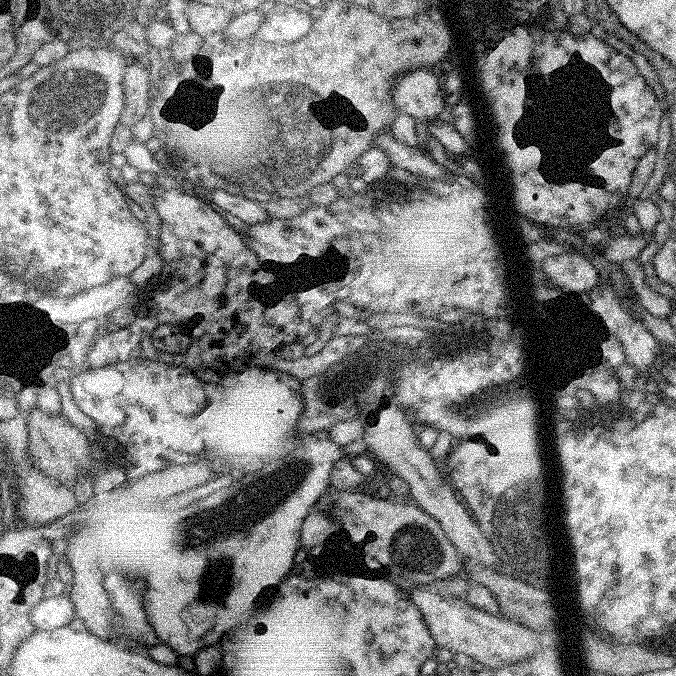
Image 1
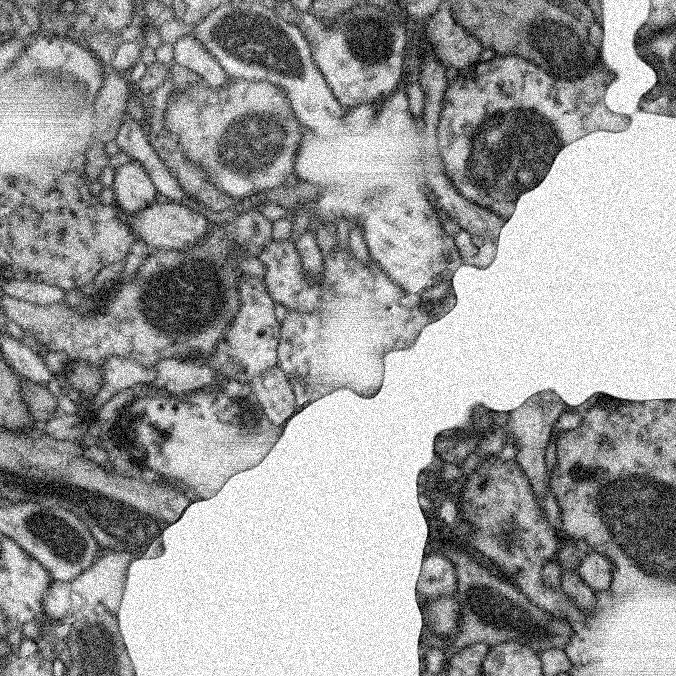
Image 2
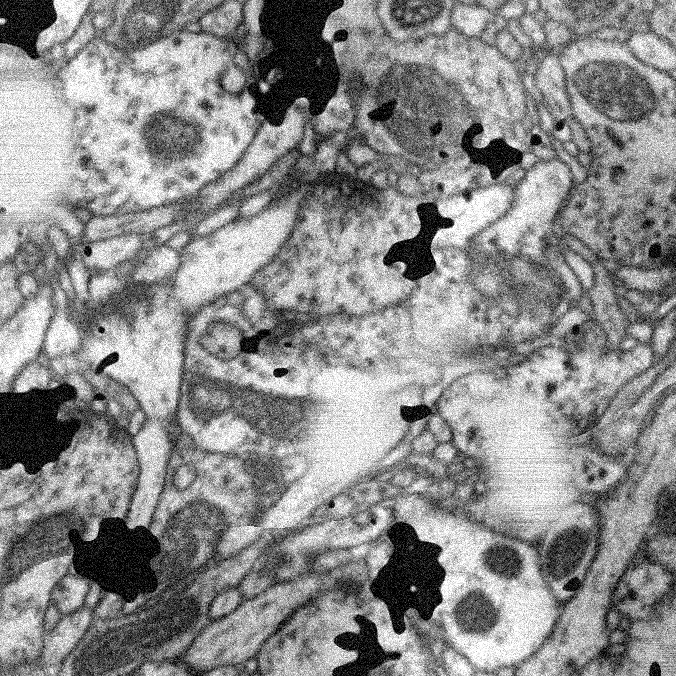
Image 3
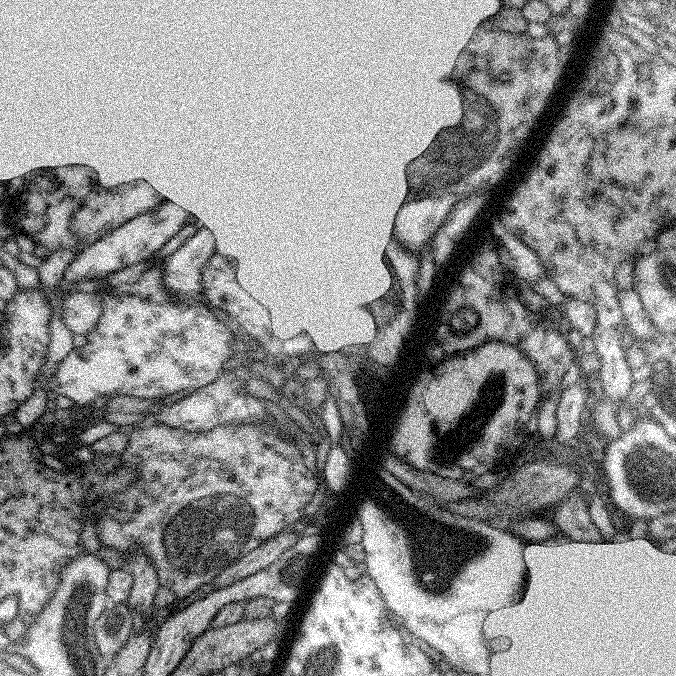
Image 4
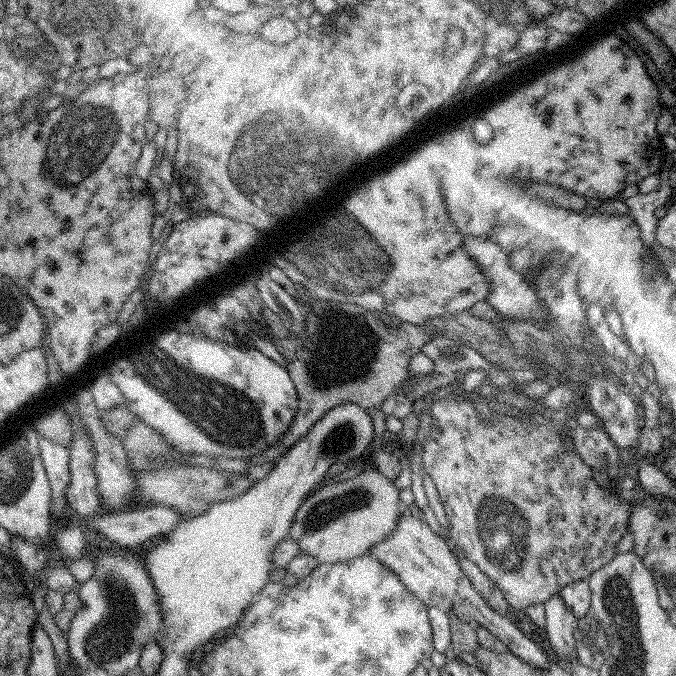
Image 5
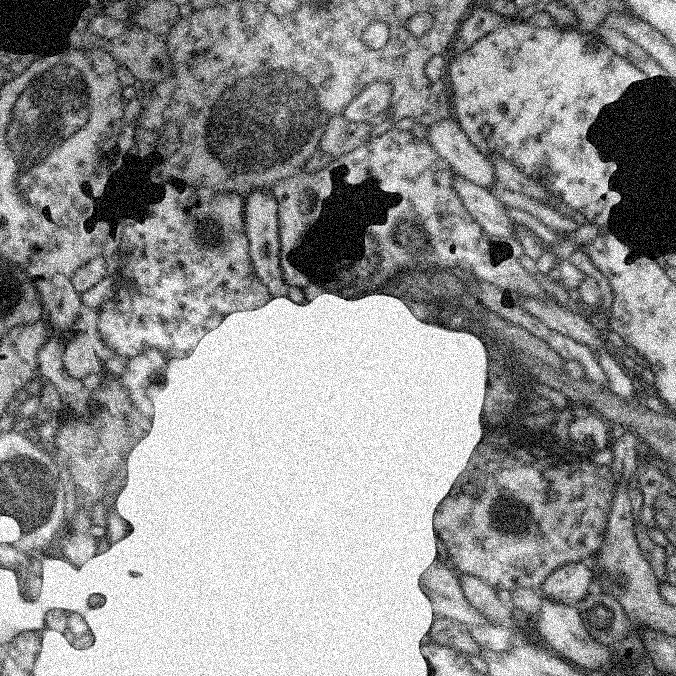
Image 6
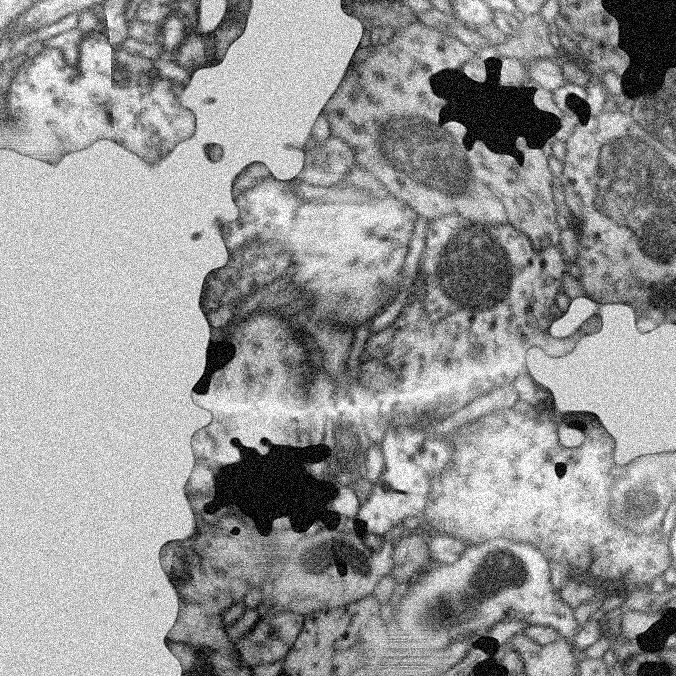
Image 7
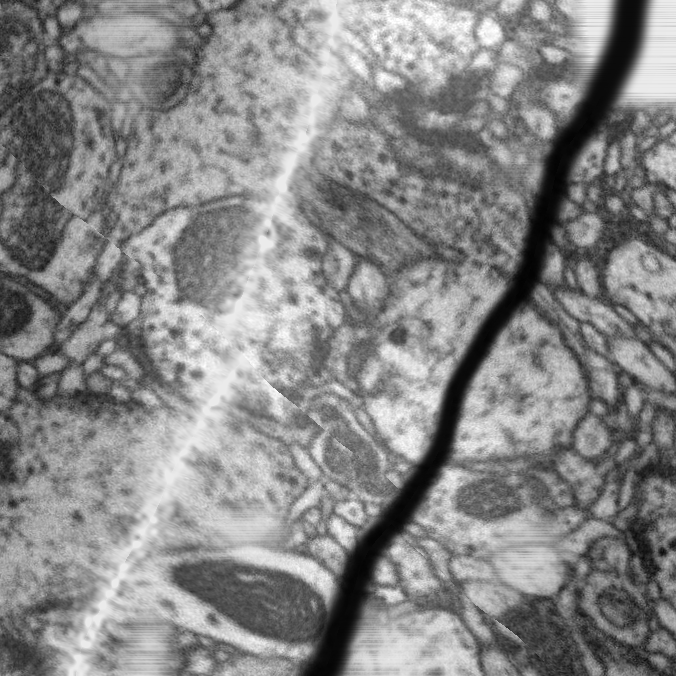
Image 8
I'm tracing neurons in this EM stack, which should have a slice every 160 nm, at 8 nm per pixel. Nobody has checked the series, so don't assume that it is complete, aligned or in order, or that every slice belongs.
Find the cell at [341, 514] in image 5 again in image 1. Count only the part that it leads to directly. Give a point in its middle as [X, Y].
[321, 528]

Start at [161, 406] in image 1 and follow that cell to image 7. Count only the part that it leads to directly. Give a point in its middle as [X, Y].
[408, 461]

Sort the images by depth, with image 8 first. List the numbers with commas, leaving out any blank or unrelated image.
8, 7, 6, 5, 4, 1, 3, 2

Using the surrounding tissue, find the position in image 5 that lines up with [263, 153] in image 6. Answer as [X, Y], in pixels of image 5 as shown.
[293, 201]

